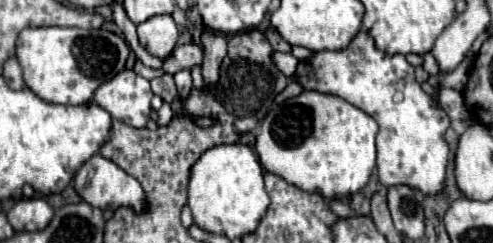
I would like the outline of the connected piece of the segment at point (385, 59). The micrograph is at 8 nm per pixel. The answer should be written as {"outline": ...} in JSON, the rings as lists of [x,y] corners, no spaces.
{"outline":[[[360,31],[348,49],[318,51],[300,61],[292,79],[304,89],[338,95],[374,117],[380,125],[380,133],[376,135],[376,165],[384,187],[404,183],[422,195],[438,195],[444,191],[450,155],[444,133],[450,127],[450,119],[444,109],[422,91],[414,77],[414,67],[406,63],[404,55],[386,55],[376,49],[368,33]]]}

